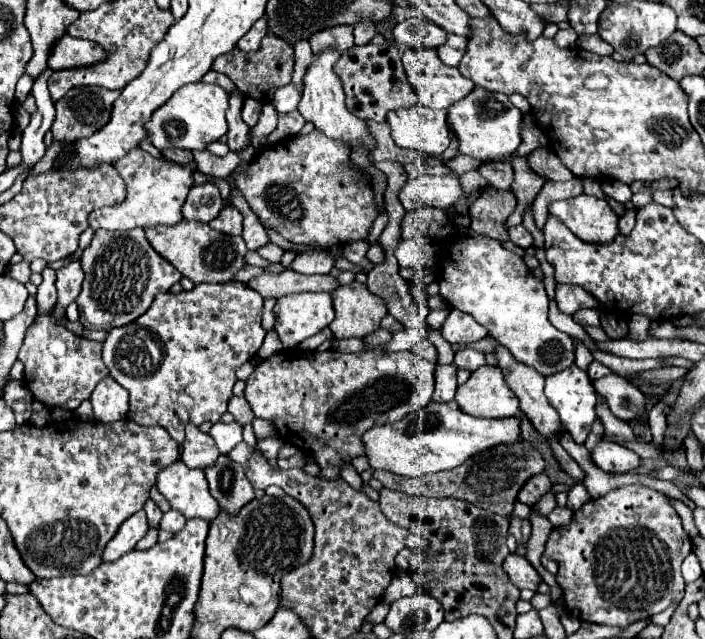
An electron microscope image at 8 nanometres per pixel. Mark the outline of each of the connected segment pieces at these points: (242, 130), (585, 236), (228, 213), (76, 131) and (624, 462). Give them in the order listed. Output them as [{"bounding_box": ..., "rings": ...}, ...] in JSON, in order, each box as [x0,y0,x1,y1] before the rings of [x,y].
[{"bounding_box":[226,90,250,152],"rings":[[[234,90],[232,96],[230,96],[230,108],[226,112],[226,118],[228,118],[228,134],[226,134],[228,136],[228,142],[226,144],[228,144],[228,148],[232,152],[240,152],[240,150],[244,150],[250,144],[250,140],[248,140],[250,128],[240,118],[242,102],[244,102],[242,94],[238,90]]]},{"bounding_box":[548,196,618,244],"rings":[[[576,196],[548,206],[550,216],[558,218],[572,234],[584,242],[608,244],[618,234],[618,216],[606,200],[594,196]]]},{"bounding_box":[210,206,244,234],"rings":[[[226,206],[212,222],[210,222],[210,226],[214,228],[214,230],[220,230],[220,232],[224,232],[224,234],[242,234],[242,220],[244,220],[244,216],[236,210],[236,208],[232,208],[232,206]]]},{"bounding_box":[52,88,118,142],"rings":[[[72,88],[62,100],[54,104],[56,120],[52,124],[54,140],[74,142],[98,132],[112,112],[118,90],[106,88]]]},{"bounding_box":[592,440,640,474],"rings":[[[602,440],[596,444],[596,448],[592,450],[592,462],[610,474],[624,474],[624,472],[632,472],[640,466],[640,456],[616,442],[608,442]]]}]

